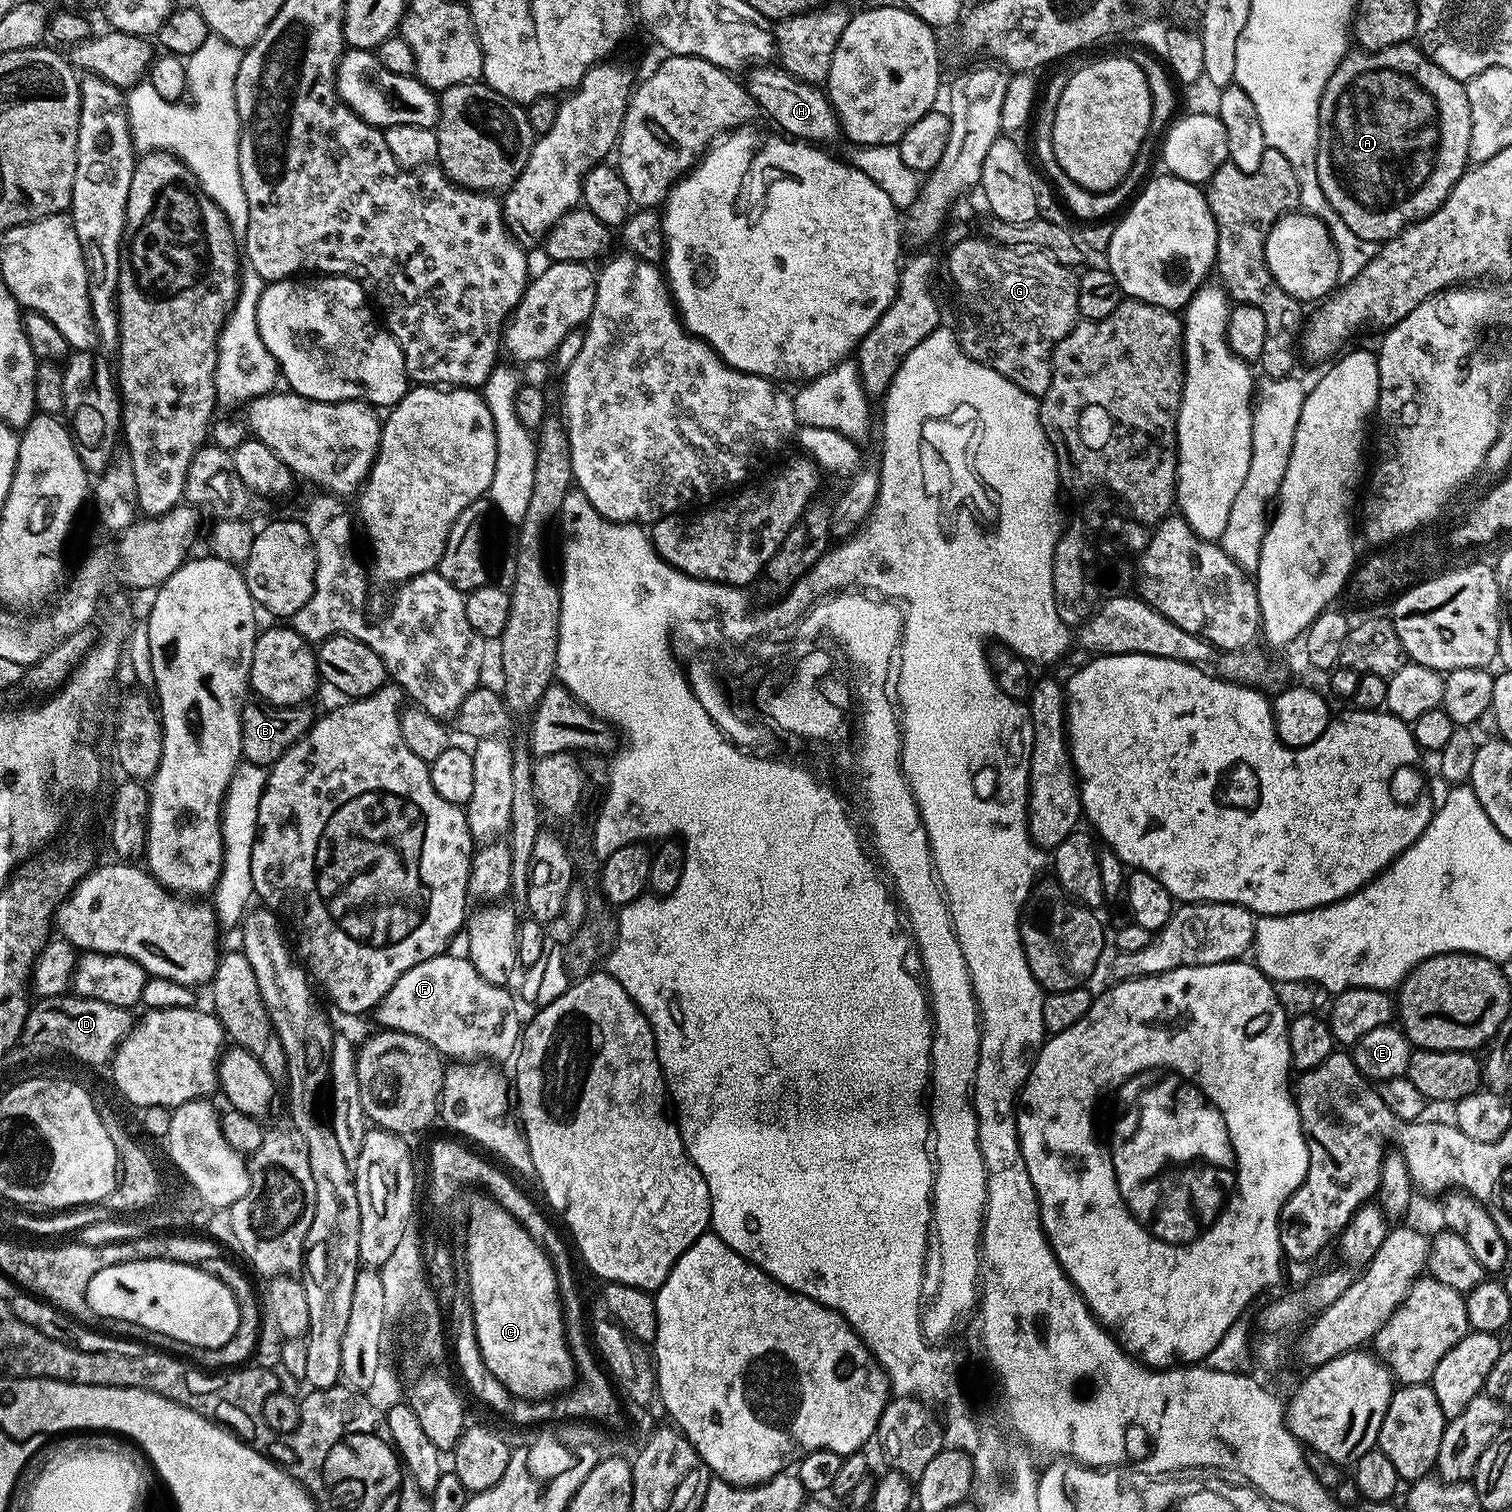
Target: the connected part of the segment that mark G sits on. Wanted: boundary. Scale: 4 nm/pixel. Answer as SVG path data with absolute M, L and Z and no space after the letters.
M969 234L948 248L948 276L960 299L960 317L954 323L956 338L961 350L971 360L990 366L1026 394L1042 398L1052 377L1052 352L1078 323L1077 277L1069 265L1060 264L1043 250L998 244L991 238L981 236Z

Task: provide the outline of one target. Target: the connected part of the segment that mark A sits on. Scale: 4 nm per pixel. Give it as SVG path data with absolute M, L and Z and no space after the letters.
M1411 43L1395 44L1389 48L1383 48L1377 52L1363 50L1349 51L1344 61L1336 67L1330 82L1326 82L1326 90L1320 99L1318 110L1318 154L1316 155L1316 169L1318 170L1318 182L1322 186L1322 194L1334 206L1338 218L1358 234L1363 240L1383 242L1392 240L1402 229L1409 224L1417 224L1422 218L1434 214L1438 206L1450 194L1454 182L1469 167L1468 151L1470 150L1470 103L1467 101L1467 90L1461 81L1450 78L1446 70L1439 68L1433 60L1428 59L1419 47Z

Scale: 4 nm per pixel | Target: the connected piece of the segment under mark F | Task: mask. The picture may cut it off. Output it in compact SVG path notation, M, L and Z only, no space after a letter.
M441 954L410 966L394 986L381 998L375 1009L385 1029L396 1029L406 1034L417 1035L434 1046L441 1057L452 1062L500 1062L496 1060L513 1059L522 1035L522 1019L516 1009L516 1000L505 985L494 985L482 978L471 961L460 956Z

